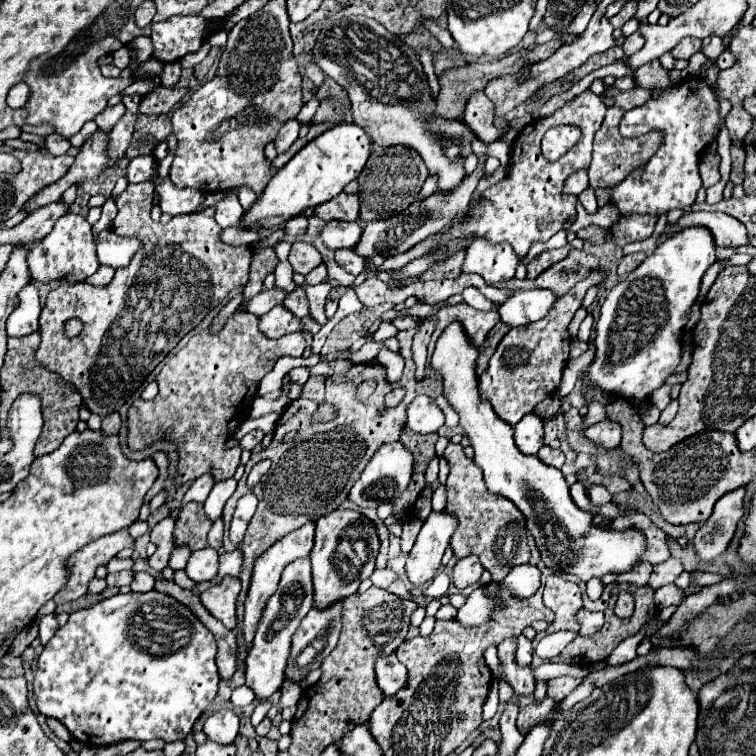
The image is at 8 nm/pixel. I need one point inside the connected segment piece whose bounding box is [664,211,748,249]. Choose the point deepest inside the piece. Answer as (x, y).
(726, 231)

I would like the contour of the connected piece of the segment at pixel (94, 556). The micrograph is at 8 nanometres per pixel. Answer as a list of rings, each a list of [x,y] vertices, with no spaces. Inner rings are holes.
[[[128,529],[124,531],[116,531],[112,535],[100,537],[92,543],[88,543],[86,547],[82,547],[80,551],[72,553],[68,557],[68,583],[58,591],[58,595],[54,597],[56,605],[80,599],[82,595],[86,595],[88,591],[88,581],[94,577],[96,567],[106,565],[112,557],[116,557],[122,549],[132,547],[134,539],[130,537]]]

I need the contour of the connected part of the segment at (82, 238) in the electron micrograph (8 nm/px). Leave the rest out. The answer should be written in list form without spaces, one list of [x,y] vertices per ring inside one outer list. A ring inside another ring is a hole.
[[[68,213],[60,217],[52,229],[52,233],[40,241],[40,245],[34,245],[28,255],[28,269],[30,269],[30,279],[48,283],[48,281],[68,281],[68,283],[80,283],[86,281],[86,277],[94,275],[96,269],[100,267],[98,257],[96,257],[96,243],[92,235],[90,223],[76,213]]]

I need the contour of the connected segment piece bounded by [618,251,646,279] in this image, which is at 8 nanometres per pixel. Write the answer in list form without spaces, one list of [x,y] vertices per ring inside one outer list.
[[[632,253],[632,255],[626,255],[622,261],[620,261],[620,265],[618,265],[618,275],[620,275],[620,279],[624,279],[628,273],[632,273],[642,261],[646,259],[646,253]]]

